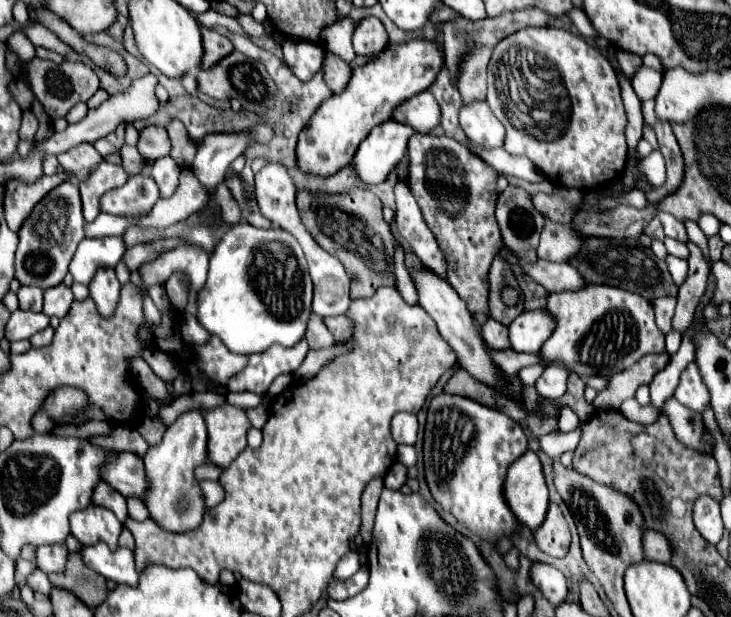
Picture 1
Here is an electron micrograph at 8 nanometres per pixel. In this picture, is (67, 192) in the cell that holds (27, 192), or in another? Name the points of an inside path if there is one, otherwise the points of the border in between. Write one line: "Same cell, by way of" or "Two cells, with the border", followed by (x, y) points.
Two cells, with the border (17, 232), (21, 224), (28, 218), (29, 212), (32, 212), (32, 209), (52, 189), (55, 189), (62, 183), (74, 180)

